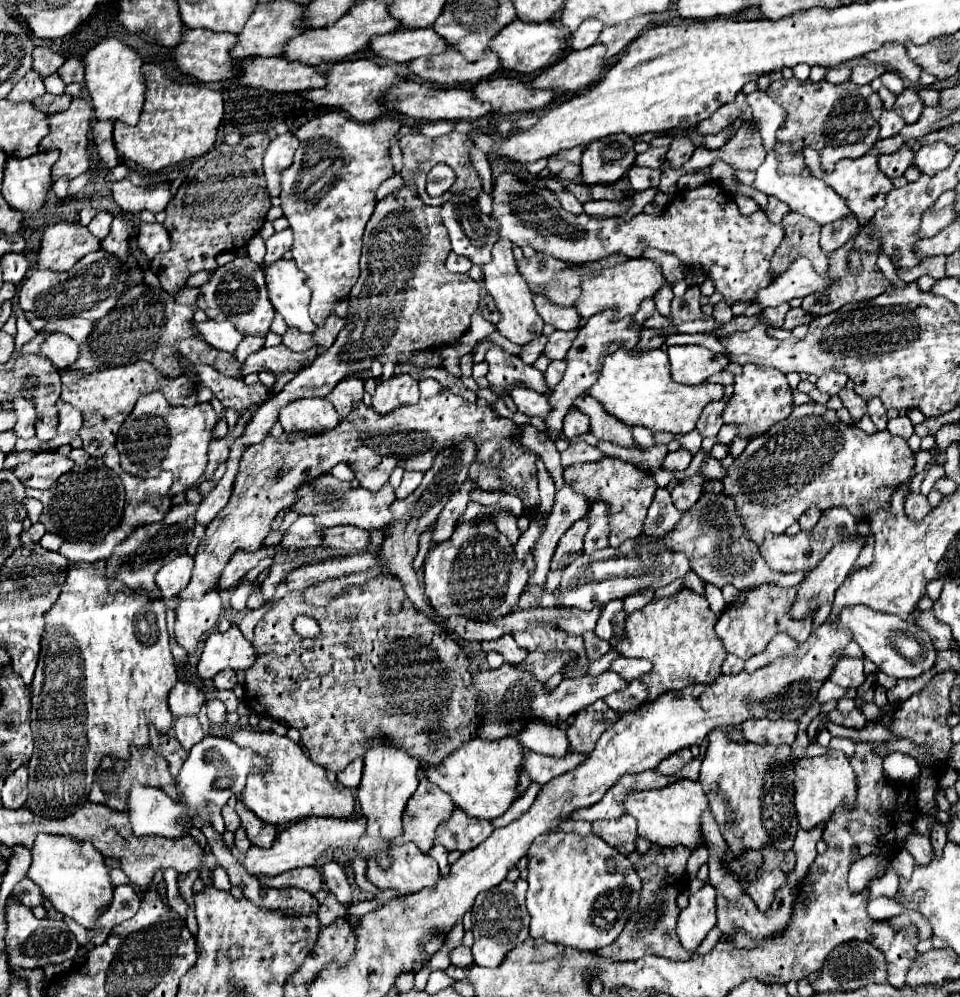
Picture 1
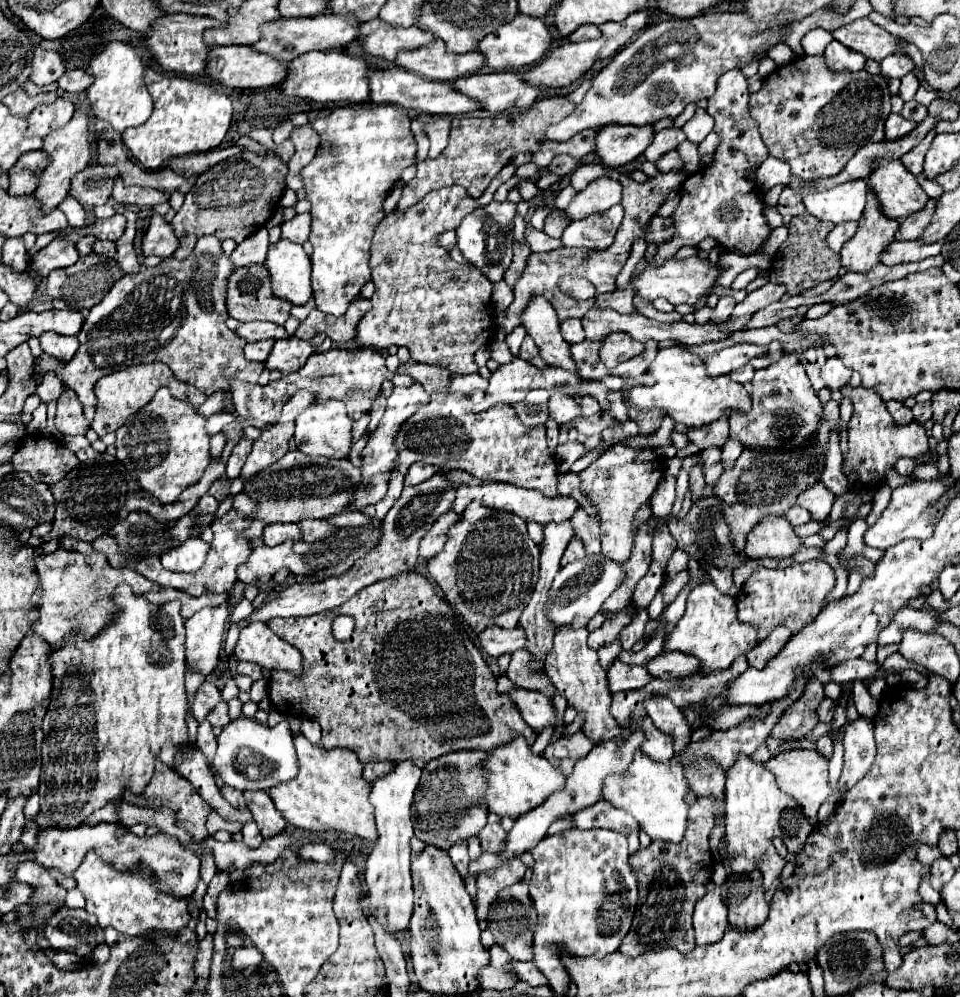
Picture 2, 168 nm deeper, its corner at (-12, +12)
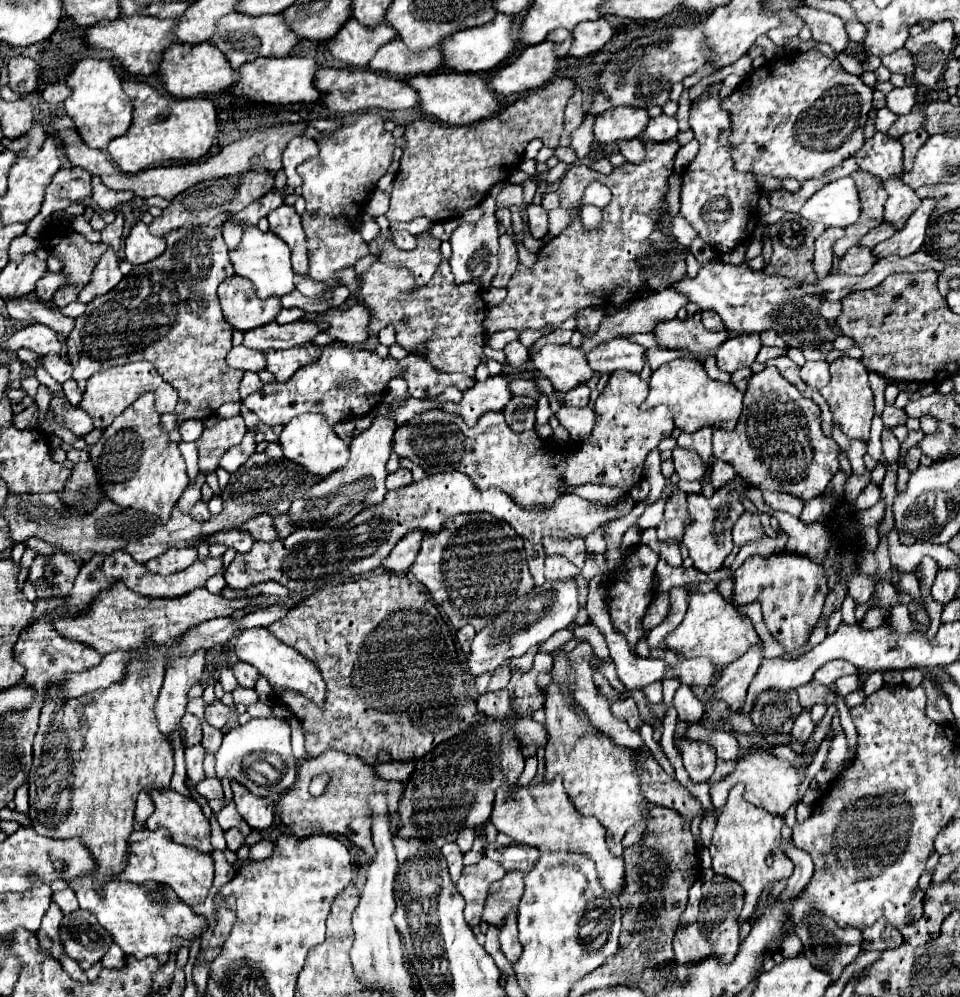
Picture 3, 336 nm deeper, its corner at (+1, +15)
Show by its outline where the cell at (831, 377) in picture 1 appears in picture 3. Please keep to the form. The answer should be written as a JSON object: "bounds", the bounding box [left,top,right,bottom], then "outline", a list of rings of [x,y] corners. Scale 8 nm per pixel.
{"bounds":[800,360,830,388],"outline":[[[818,360],[818,362],[806,362],[800,370],[802,380],[810,386],[810,388],[824,388],[830,380],[830,372],[828,372],[828,362],[826,360]]]}

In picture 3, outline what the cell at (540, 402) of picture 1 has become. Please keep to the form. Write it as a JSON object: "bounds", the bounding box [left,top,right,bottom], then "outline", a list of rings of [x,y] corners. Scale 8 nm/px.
{"bounds":[554,404,594,442],"outline":[[[560,404],[560,408],[554,412],[554,416],[558,418],[560,426],[566,428],[572,436],[574,442],[586,440],[594,428],[594,410],[592,408],[568,408],[566,404]]]}

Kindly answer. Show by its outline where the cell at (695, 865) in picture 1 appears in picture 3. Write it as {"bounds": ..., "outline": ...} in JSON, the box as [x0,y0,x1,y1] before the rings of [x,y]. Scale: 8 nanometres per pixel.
{"bounds":[710,752,802,816],"outline":[[[754,752],[754,754],[740,758],[736,770],[728,778],[724,778],[722,782],[718,782],[716,786],[710,788],[711,802],[718,810],[726,804],[728,792],[730,792],[732,784],[736,784],[736,782],[746,784],[746,800],[748,802],[752,802],[754,806],[766,808],[772,814],[784,816],[798,802],[798,790],[802,784],[802,766],[796,766],[786,760],[778,760],[770,752]]]}

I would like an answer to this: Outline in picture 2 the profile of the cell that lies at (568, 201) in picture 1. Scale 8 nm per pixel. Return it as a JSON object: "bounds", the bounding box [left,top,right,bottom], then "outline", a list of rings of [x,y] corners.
{"bounds":[555,185,577,209],"outline":[[[567,185],[567,187],[563,187],[557,195],[555,195],[555,205],[557,205],[557,209],[567,209],[567,205],[571,203],[571,199],[575,197],[575,193],[577,191],[573,191],[573,187],[571,185]]]}

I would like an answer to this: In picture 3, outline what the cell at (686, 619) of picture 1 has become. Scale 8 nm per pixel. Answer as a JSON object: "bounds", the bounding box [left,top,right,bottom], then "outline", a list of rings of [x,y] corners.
{"bounds":[664,592,760,666],"outline":[[[708,592],[708,594],[690,594],[684,620],[668,634],[664,642],[670,650],[678,652],[684,658],[706,656],[716,666],[726,666],[732,660],[738,660],[752,644],[758,644],[760,638],[746,614],[738,612],[730,602],[726,602],[720,596],[720,592]]]}

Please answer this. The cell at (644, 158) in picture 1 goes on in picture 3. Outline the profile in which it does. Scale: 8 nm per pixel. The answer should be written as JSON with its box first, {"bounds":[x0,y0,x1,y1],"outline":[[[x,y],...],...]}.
{"bounds":[642,114,678,142],"outline":[[[660,114],[658,118],[652,118],[642,134],[644,142],[668,142],[678,134],[678,122],[672,116]]]}

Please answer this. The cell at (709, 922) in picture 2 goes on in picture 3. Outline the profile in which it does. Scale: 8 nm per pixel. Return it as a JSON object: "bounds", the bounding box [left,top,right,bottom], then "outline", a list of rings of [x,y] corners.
{"bounds":[674,922,712,980],"outline":[[[690,922],[690,924],[682,926],[682,928],[678,928],[676,936],[674,936],[674,954],[676,954],[676,962],[680,964],[678,966],[680,980],[686,978],[684,964],[702,960],[710,952],[712,952],[710,938],[700,930],[698,922]]]}

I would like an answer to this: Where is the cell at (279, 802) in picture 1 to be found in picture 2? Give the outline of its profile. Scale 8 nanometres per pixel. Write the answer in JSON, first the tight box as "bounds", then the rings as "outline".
{"bounds":[269,735,377,841],"outline":[[[303,735],[295,737],[299,755],[299,775],[289,783],[279,783],[269,791],[275,807],[293,827],[305,831],[345,831],[367,841],[377,841],[373,807],[369,803],[371,785],[363,779],[363,763],[349,749],[323,749],[309,743]]]}

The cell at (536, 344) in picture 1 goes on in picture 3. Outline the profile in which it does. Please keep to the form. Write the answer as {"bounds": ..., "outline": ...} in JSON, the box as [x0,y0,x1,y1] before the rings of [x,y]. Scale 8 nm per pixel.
{"bounds":[504,340,528,368],"outline":[[[514,340],[510,342],[506,348],[504,348],[504,354],[506,354],[506,360],[512,368],[520,368],[526,360],[528,360],[528,350],[526,346],[520,342],[520,340]]]}

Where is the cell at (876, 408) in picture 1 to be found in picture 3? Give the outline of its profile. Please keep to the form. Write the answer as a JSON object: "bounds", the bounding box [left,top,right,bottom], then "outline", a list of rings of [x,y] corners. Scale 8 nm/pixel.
{"bounds":[882,406,906,428],"outline":[[[886,406],[884,412],[882,412],[882,420],[886,424],[886,428],[894,428],[898,424],[906,424],[906,412],[902,408],[896,408],[896,406]]]}

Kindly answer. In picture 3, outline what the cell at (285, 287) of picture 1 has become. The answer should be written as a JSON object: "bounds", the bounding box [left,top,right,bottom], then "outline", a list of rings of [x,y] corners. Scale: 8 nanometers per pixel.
{"bounds":[230,226,294,300],"outline":[[[256,226],[248,228],[242,236],[242,242],[236,250],[230,252],[230,260],[238,276],[248,278],[254,286],[258,296],[264,300],[268,296],[284,296],[294,290],[294,272],[290,264],[290,248],[272,232],[260,232]]]}

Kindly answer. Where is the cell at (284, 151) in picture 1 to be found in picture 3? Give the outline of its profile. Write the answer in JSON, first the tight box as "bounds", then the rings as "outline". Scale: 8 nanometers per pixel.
{"bounds":[282,136,318,188],"outline":[[[296,136],[288,142],[284,154],[282,154],[282,164],[284,164],[284,172],[288,176],[288,186],[290,188],[298,188],[302,184],[302,178],[296,174],[296,166],[312,156],[318,154],[316,142],[306,138],[306,136]]]}

